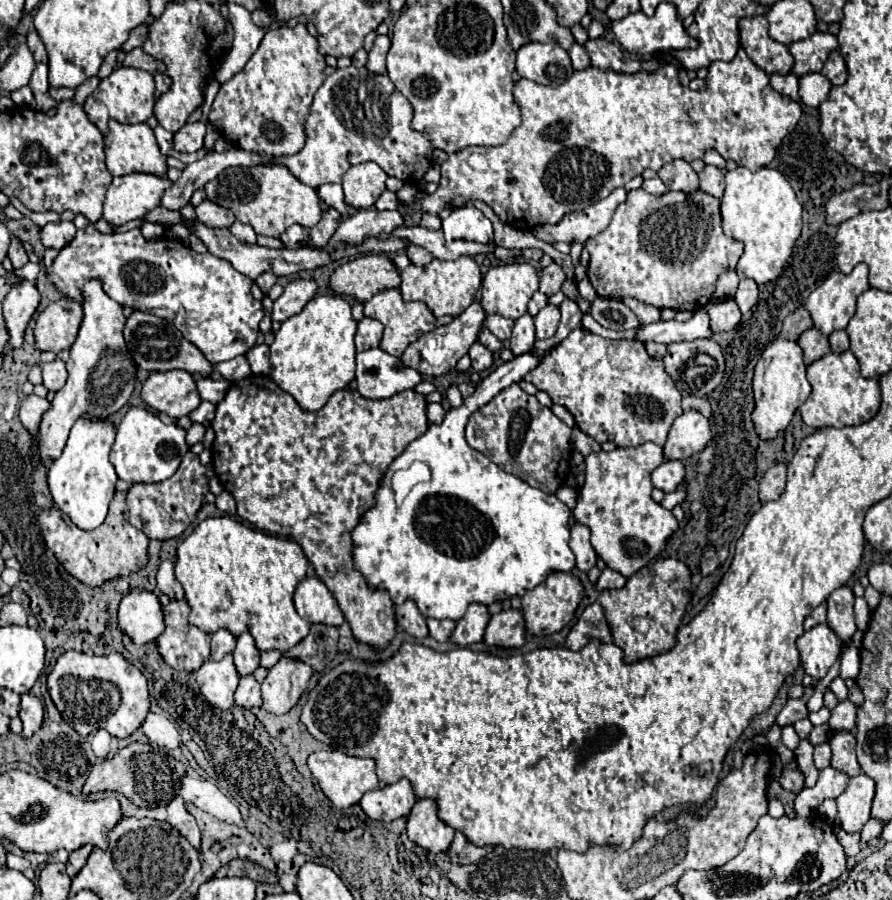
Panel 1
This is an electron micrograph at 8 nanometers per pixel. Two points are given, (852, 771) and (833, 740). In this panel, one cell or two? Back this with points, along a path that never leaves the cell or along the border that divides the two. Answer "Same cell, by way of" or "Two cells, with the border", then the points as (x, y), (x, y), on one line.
Same cell, by way of (843, 757)

